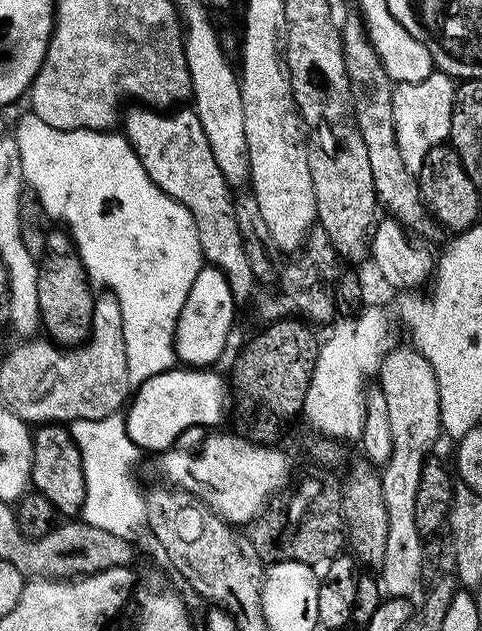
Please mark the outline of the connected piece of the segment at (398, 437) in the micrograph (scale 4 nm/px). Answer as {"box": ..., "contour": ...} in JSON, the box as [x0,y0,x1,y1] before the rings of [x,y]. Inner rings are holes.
{"box":[379,347,443,597],"contour":[[[396,347],[381,360],[379,368],[379,390],[387,397],[392,445],[391,457],[379,471],[383,505],[387,505],[387,545],[379,568],[379,582],[386,596],[409,597],[421,579],[421,566],[427,563],[423,537],[415,525],[415,497],[419,497],[425,461],[434,454],[433,446],[443,432],[435,369],[416,347]]]}

